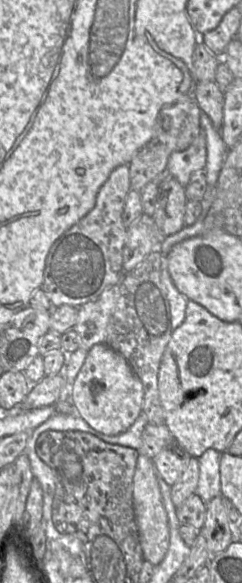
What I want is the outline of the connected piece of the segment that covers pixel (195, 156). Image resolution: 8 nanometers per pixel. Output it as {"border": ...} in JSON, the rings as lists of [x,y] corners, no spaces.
{"border":[[[201,128],[201,133],[194,139],[191,145],[182,151],[174,151],[170,154],[167,164],[167,171],[182,185],[184,188],[189,183],[191,175],[198,171],[202,170],[206,166],[207,160],[207,148],[206,148],[206,139],[205,133]]]}

